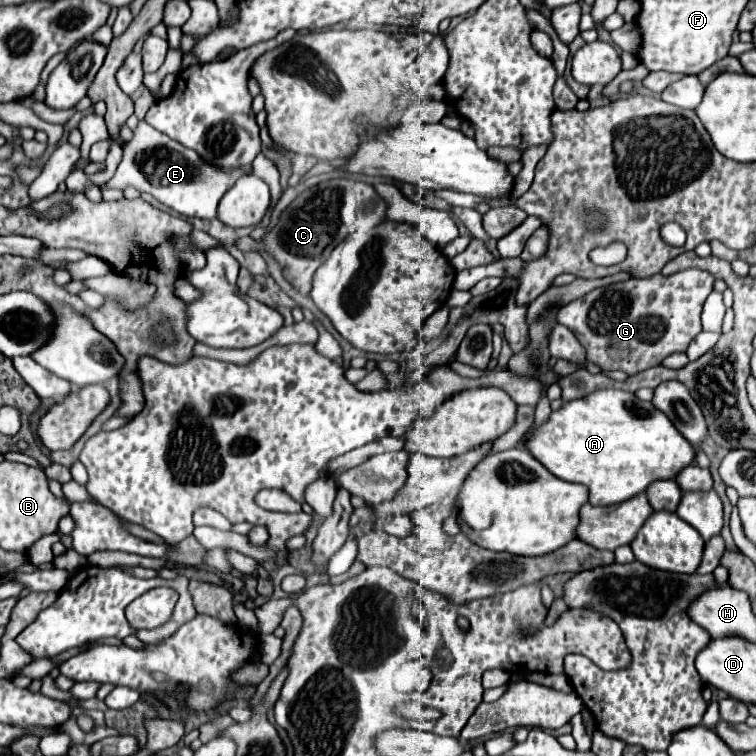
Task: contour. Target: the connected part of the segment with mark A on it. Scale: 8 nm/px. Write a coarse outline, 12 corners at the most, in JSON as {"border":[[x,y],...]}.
{"border":[[598,389],[524,441],[554,477],[622,503],[694,463],[652,403]]}

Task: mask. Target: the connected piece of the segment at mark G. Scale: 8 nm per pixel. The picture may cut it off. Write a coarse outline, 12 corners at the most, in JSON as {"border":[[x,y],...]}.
{"border":[[702,269],[600,287],[558,323],[602,371],[686,351],[714,289]]}

